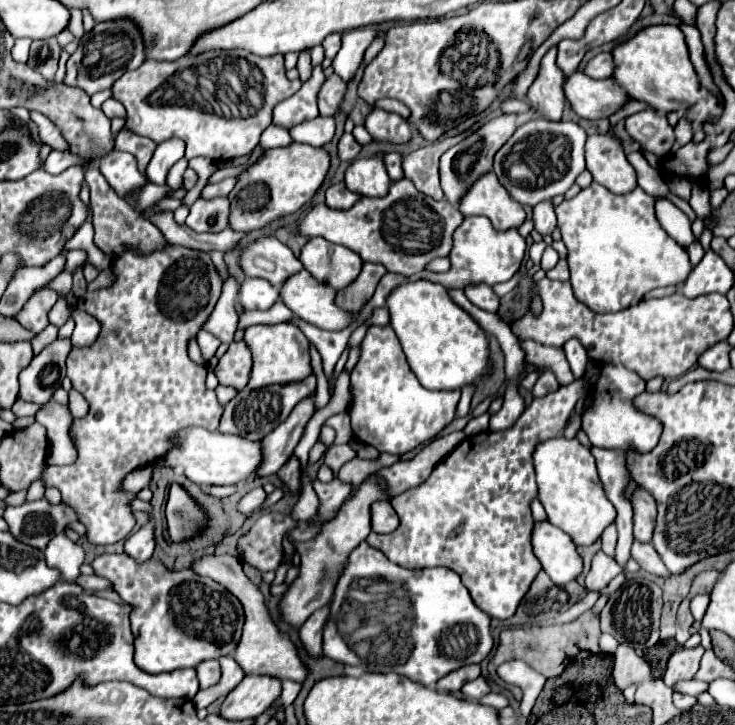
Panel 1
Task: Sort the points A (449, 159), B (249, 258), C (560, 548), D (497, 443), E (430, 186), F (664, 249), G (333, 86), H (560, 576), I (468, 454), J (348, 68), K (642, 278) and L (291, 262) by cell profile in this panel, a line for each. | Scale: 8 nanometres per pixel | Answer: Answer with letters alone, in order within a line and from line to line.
A
B L
C H
D I
E
F K
G
J

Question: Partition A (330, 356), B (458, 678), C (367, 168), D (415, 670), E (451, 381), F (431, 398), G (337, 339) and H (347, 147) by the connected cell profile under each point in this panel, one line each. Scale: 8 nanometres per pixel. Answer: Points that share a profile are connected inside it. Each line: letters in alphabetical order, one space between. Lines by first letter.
A G
B
C
D
E
F
H

